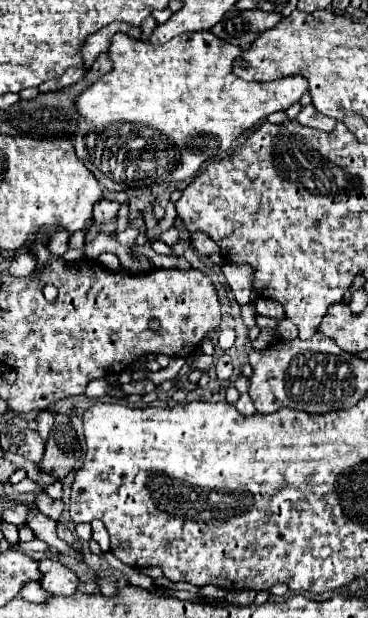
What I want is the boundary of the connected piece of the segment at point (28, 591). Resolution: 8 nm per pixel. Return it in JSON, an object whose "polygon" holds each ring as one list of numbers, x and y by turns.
{"polygon":[[30,580,22,590,20,590,20,596,24,600,30,600,30,602,46,602,50,596,44,594,44,590,38,586,36,580]]}

